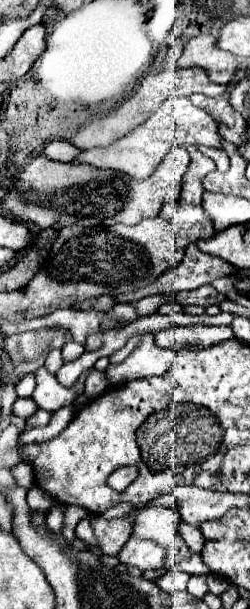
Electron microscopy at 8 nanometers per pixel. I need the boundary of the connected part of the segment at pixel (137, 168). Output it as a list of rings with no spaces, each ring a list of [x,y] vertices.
[[[167,98],[159,110],[155,110],[143,124],[139,124],[135,130],[119,138],[117,142],[105,146],[105,148],[91,148],[75,156],[73,164],[91,164],[93,168],[111,168],[119,170],[123,174],[129,174],[135,180],[143,180],[153,174],[153,170],[159,166],[163,156],[172,148],[185,147],[187,144],[203,144],[209,148],[221,148],[219,134],[217,134],[217,122],[201,108],[193,106],[189,98]]]

